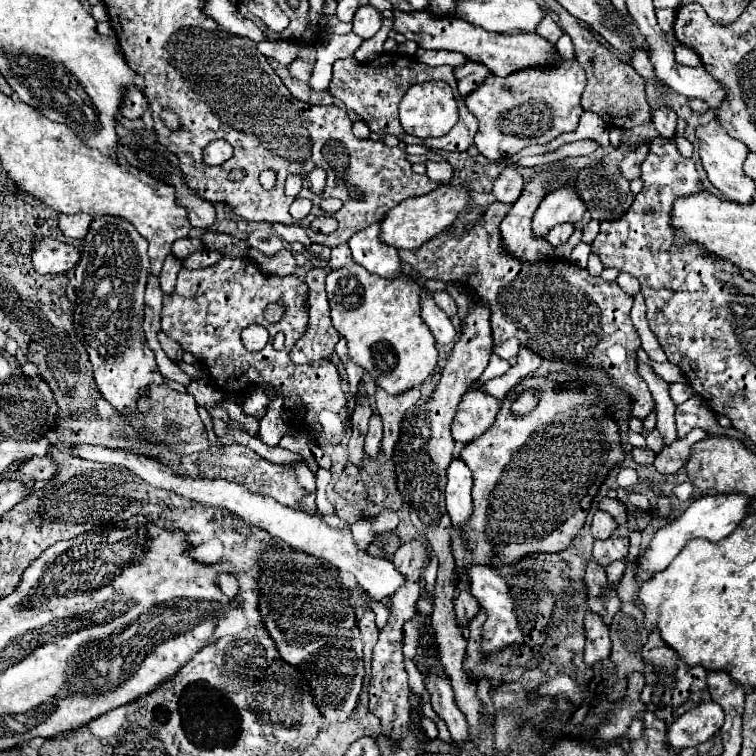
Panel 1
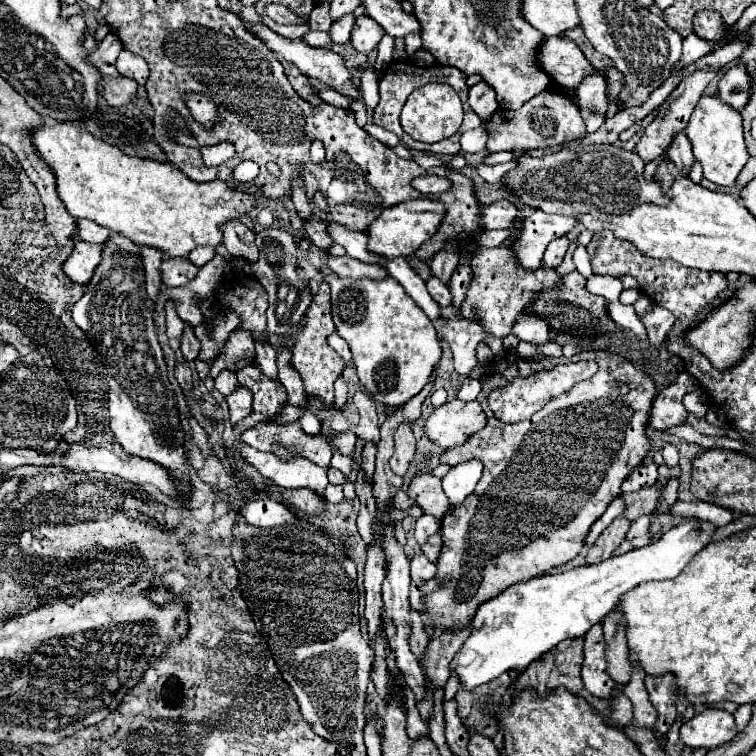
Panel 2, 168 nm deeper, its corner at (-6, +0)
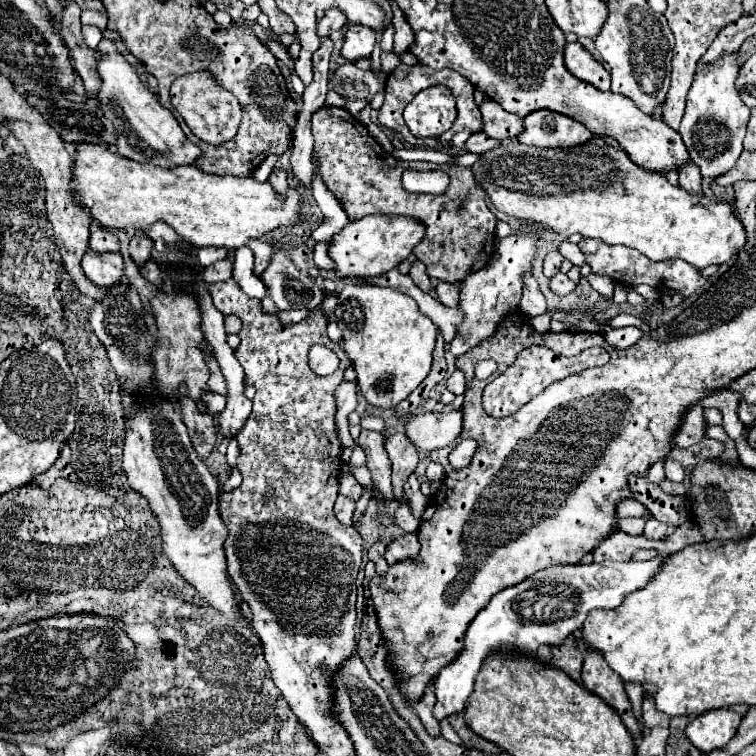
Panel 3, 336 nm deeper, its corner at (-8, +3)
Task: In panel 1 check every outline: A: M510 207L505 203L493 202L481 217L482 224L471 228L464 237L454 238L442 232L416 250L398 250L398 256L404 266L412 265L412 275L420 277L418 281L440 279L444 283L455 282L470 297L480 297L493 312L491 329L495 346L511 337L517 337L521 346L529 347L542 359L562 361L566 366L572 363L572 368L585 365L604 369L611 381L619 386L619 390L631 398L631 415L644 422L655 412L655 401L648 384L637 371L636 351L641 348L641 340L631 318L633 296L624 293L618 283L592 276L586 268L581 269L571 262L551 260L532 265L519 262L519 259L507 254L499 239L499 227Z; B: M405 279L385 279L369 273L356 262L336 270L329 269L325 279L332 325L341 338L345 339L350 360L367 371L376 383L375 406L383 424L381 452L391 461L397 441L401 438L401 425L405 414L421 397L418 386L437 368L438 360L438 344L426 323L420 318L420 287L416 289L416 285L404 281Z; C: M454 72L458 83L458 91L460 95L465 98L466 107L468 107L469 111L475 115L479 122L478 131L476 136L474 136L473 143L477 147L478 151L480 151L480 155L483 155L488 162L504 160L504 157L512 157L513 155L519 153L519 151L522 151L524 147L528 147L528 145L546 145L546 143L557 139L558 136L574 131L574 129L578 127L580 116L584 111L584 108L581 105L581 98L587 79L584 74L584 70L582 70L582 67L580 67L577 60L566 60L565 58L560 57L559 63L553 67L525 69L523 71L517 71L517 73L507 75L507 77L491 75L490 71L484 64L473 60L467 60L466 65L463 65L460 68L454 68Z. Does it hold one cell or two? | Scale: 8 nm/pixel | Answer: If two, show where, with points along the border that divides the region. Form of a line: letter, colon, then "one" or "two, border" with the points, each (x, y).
A: one
B: two, border (376, 386), (394, 395), (417, 387)
C: two, border (490, 73), (478, 86), (465, 98)

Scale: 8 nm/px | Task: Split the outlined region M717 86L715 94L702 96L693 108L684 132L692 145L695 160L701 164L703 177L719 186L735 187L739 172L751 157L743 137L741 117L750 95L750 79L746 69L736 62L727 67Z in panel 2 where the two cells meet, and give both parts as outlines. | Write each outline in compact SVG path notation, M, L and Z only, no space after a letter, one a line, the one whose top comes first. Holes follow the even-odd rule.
M738 62L727 67L726 73L718 81L715 96L741 112L750 95L750 79L746 69Z
M715 94L702 96L693 108L684 132L692 145L695 160L701 164L703 177L719 186L735 187L739 172L751 157L743 137L741 112L735 111Z

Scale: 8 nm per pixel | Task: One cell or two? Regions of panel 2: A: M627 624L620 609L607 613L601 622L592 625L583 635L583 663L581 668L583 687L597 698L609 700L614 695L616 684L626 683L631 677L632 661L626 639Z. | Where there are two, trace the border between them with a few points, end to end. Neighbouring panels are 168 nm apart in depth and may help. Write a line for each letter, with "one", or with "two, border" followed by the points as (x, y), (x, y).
A: two, border (601, 622), (603, 639), (606, 644), (608, 674), (617, 683)

